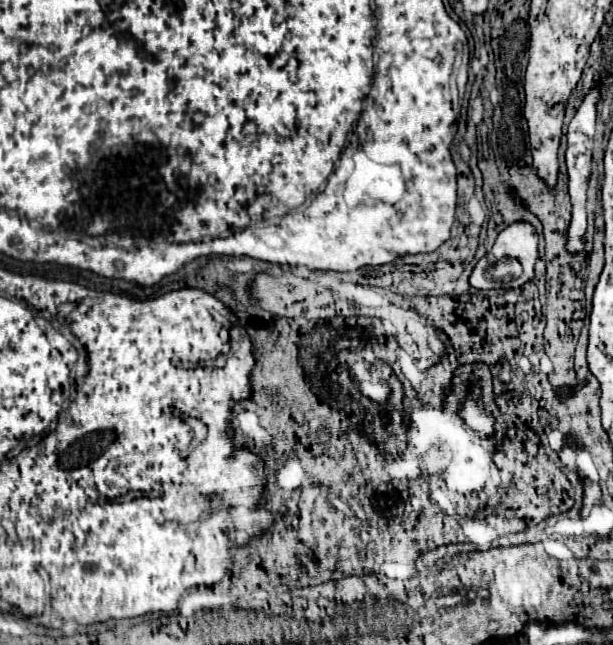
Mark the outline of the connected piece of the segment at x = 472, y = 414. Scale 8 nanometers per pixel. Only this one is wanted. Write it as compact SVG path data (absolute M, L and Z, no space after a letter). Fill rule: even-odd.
M471 385L469 401L463 405L461 417L463 417L463 421L465 421L471 429L475 429L479 435L491 435L491 433L493 433L493 419L485 413L485 409L483 409L483 405L477 401L475 393L477 393L477 385Z

